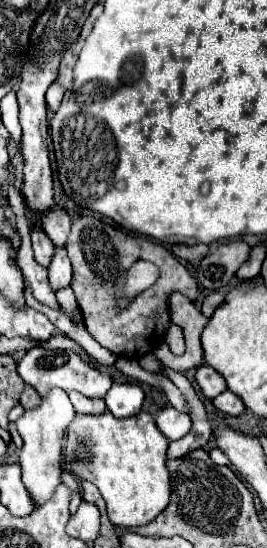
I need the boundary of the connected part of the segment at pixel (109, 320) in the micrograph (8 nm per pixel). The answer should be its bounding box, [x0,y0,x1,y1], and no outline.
[66,215,198,359]

